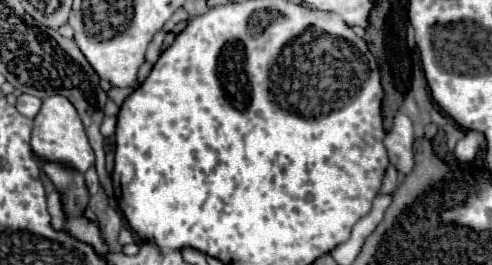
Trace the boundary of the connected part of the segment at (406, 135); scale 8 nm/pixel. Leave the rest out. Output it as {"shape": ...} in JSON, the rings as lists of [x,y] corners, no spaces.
{"shape":[[[397,113],[393,121],[393,129],[385,135],[385,149],[391,165],[403,175],[409,175],[415,167],[413,139],[415,137],[413,137],[411,119],[403,113]]]}

